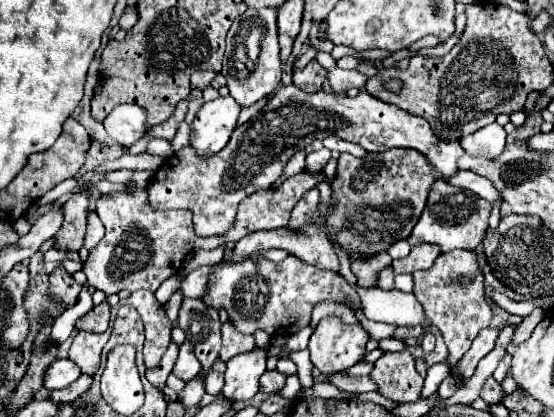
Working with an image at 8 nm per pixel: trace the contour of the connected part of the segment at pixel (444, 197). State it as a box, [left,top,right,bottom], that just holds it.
[408,181,490,253]

